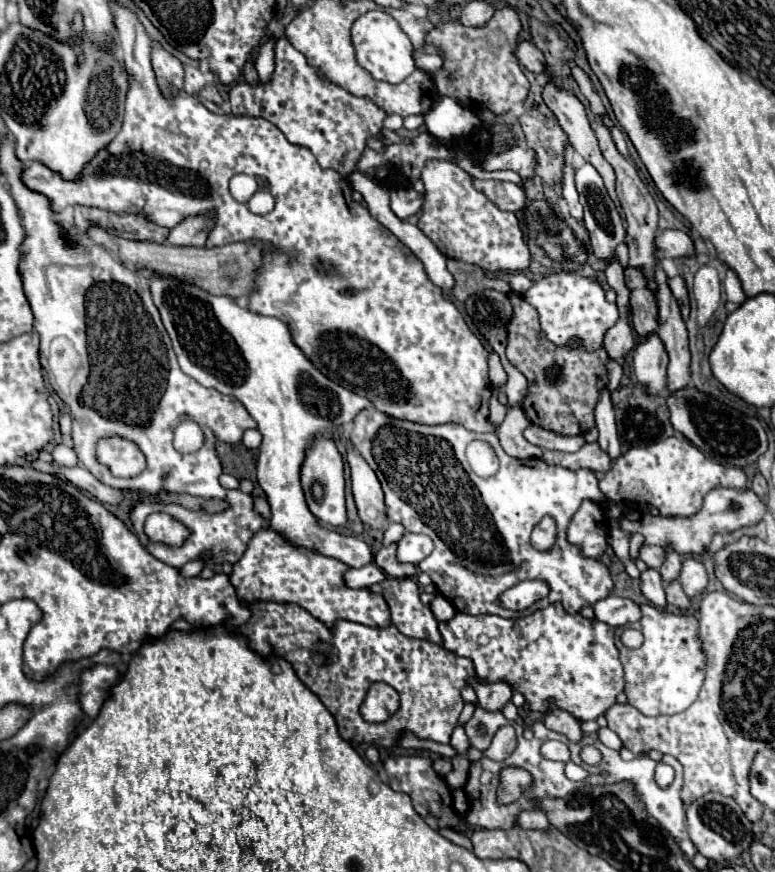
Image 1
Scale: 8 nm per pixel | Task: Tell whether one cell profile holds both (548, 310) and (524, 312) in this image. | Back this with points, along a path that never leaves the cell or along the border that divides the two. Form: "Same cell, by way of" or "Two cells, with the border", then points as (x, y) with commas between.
Two cells, with the border (523, 295), (523, 298), (539, 312), (541, 328), (545, 332), (547, 340), (559, 346), (566, 346)

